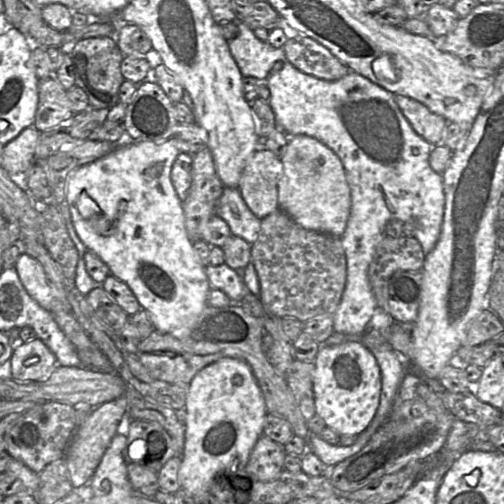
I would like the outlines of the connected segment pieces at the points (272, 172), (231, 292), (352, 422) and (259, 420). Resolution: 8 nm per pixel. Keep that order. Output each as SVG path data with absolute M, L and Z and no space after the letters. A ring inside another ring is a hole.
M258 148L248 158L237 189L257 218L262 220L279 209L278 182L282 174L282 161L270 150Z
M225 263L205 267L205 273L208 281L213 288L217 288L224 292L232 301L232 304L239 304L245 297L245 283L242 280L242 272L230 268Z
M351 340L339 345L320 346L314 364L316 414L340 436L358 436L369 426L380 403L381 372L375 356L359 340Z
M231 357L212 362L195 374L187 390L184 408L185 443L178 470L178 481L181 488L191 496L195 496L209 491L216 477L225 477L231 481L237 472L245 468L255 443L263 434L264 418L268 412L262 391L249 365Z

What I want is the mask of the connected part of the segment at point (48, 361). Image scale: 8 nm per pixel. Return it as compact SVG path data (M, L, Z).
M39 338L13 346L11 378L21 384L44 381L58 367L53 352Z

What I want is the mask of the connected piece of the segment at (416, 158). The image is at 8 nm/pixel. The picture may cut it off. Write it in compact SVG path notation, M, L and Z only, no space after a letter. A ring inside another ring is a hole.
M236 20L238 27L238 34L235 38L228 41L229 51L234 58L237 66L243 77L254 77L259 80L265 80L265 84L269 88L270 97L268 103L270 104L274 114L277 126L287 133L288 136L295 135L307 135L314 137L324 143L329 147L341 160L344 167L346 180L350 188L350 197L351 197L351 209L350 216L346 229L341 236L341 243L345 253L346 259L346 282L345 288L340 300L340 303L333 314L333 326L334 332L339 332L343 334L348 334L352 336L361 337L368 328L368 323L371 321L371 318L374 314L375 309L377 308L377 301L373 294L371 284L368 278L368 270L371 264L371 261L374 257L376 248L382 238L385 236L385 227L391 220L400 220L402 222L415 222L415 235L414 237L419 241L425 255L429 254L435 247L441 232L441 226L444 216L445 208L445 192L443 187L443 177L442 174L436 173L429 164L430 152L435 145L427 142L420 135L418 135L415 130L412 128L408 120L405 118L400 108L394 99L394 94L386 89L382 88L378 84L373 83L366 77L350 71L346 76L336 80L336 81L326 81L319 78L316 78L312 75L306 74L295 66L293 66L285 57L283 48L276 48L270 45L268 42L261 41L256 37L253 30L249 28L241 20Z

